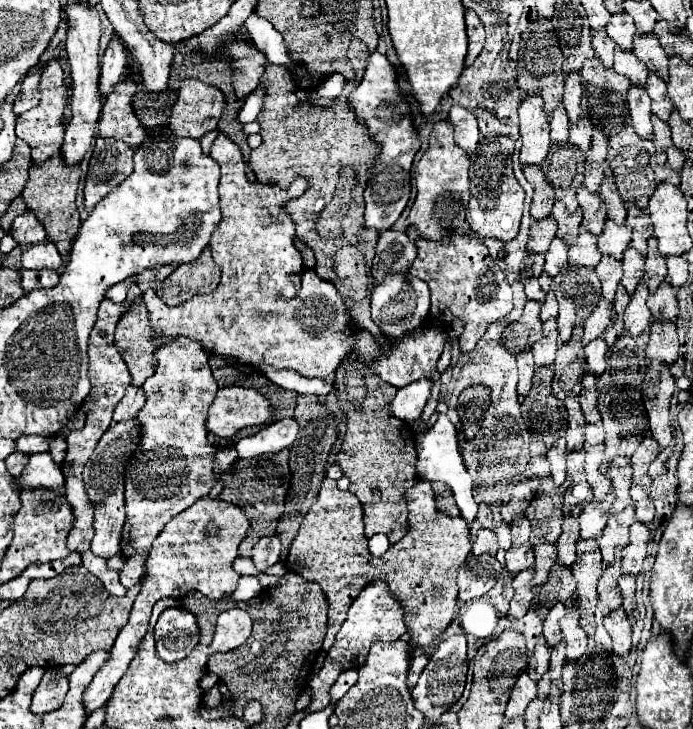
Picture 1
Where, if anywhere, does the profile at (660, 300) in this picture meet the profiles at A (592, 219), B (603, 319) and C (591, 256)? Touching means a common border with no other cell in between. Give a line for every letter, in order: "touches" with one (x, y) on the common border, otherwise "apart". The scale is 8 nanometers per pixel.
A: apart
B: apart
C: apart

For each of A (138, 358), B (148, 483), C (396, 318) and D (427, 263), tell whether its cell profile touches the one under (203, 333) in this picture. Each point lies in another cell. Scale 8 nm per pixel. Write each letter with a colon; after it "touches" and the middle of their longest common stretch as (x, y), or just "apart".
A: touches (149, 321)
B: touches (188, 339)
C: touches (406, 332)
D: touches (436, 327)

